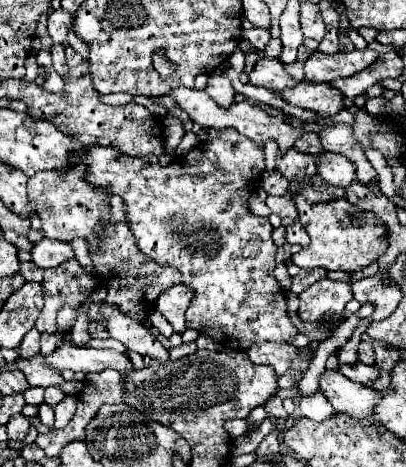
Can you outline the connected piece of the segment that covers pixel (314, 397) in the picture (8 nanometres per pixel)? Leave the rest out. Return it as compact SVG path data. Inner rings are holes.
M300 380L294 382L294 390L298 392L298 410L302 412L302 416L320 422L320 420L324 420L336 412L332 408L332 404L328 404L328 398L324 396L322 390L316 390L310 396L302 396L300 394Z

